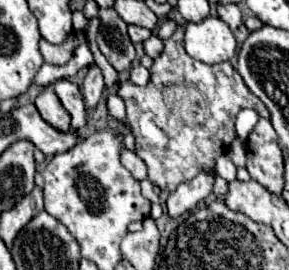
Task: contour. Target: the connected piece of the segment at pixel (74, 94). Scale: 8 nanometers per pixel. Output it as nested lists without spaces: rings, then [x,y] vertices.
[[[58,79],[54,83],[54,91],[58,95],[58,99],[62,101],[64,109],[72,115],[72,127],[80,129],[86,123],[86,109],[84,109],[84,97],[78,89],[76,83],[68,81],[68,79]]]

